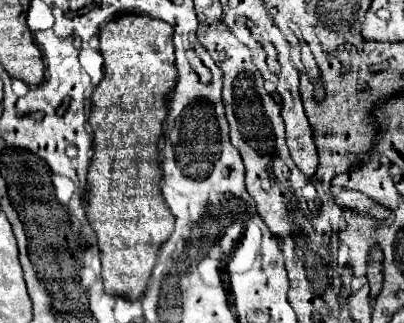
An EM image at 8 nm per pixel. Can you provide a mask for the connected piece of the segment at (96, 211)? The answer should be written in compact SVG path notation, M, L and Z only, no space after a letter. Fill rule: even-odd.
M119 16L109 22L101 34L101 54L105 58L103 80L91 94L91 126L95 132L95 158L87 174L85 210L99 238L103 282L111 296L123 296L127 300L139 300L145 296L149 276L155 266L161 244L173 234L175 218L169 212L161 194L161 170L159 170L159 138L167 118L167 100L177 84L173 26L149 16Z

